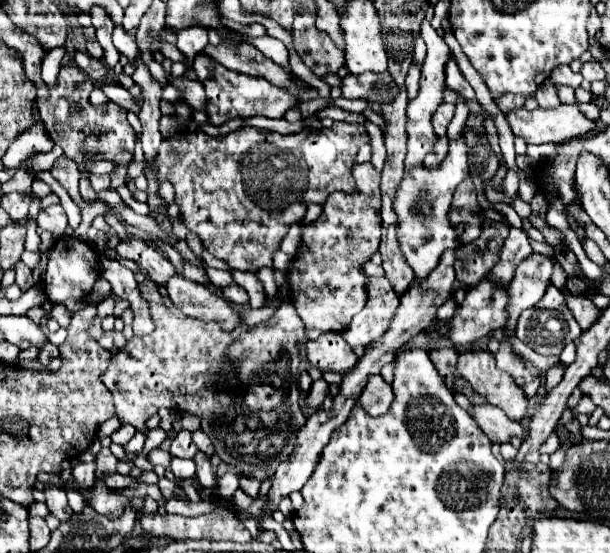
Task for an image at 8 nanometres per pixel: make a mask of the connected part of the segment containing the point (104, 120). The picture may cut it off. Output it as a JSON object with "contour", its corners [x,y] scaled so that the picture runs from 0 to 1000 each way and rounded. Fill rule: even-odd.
{"contour":[[[105,118],[95,132],[89,161],[79,161],[69,146],[66,154],[59,150],[59,157],[62,157],[62,197],[79,237],[79,248],[92,262],[98,262],[105,280],[115,284],[128,302],[138,302],[151,288],[138,284],[138,248],[144,248],[144,241],[164,241],[164,262],[157,262],[157,280],[164,280],[167,291],[180,291],[187,298],[210,298],[216,291],[223,241],[207,215],[207,197],[200,197],[197,190],[164,190],[164,193],[151,190],[148,186],[151,150],[128,121]]]}

